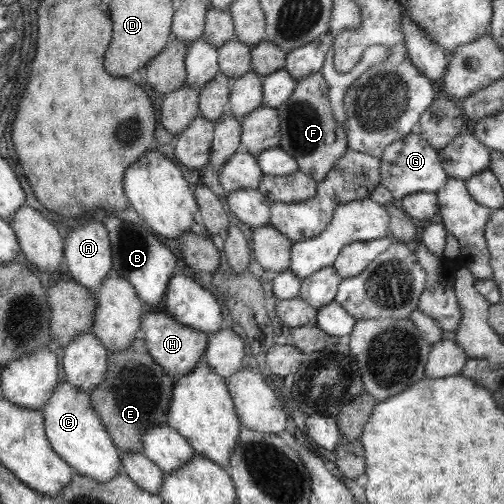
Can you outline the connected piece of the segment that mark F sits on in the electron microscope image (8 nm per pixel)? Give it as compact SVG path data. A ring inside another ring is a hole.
M317 71L296 79L292 95L276 111L280 125L278 147L296 159L298 171L317 183L321 182L332 171L336 160L348 150L347 132L333 116L332 107L329 106L328 86L321 73Z

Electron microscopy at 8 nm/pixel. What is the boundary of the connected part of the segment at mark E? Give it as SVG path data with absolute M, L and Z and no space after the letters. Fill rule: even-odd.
M142 338L133 340L129 347L109 352L107 366L104 381L90 392L93 409L121 452L143 453L141 438L144 432L168 422L174 381L152 359Z

